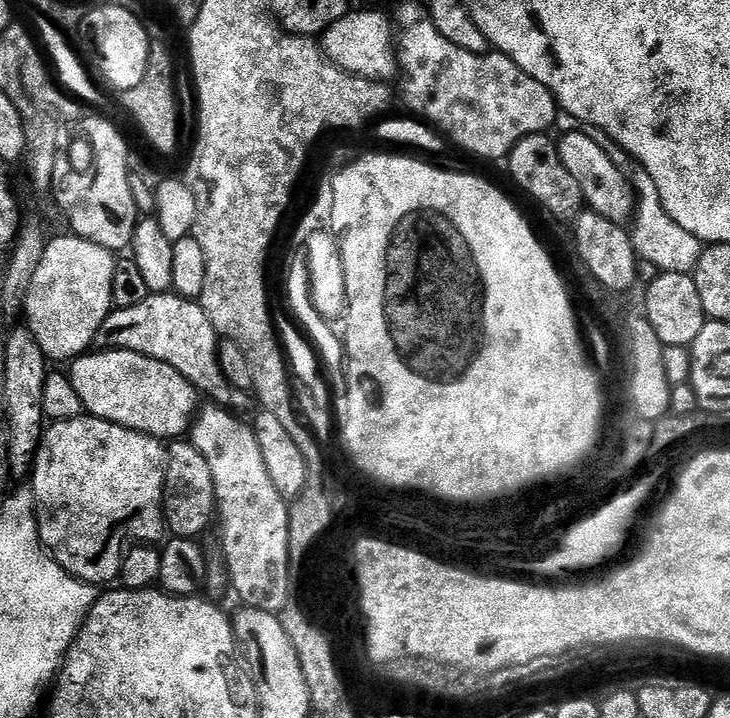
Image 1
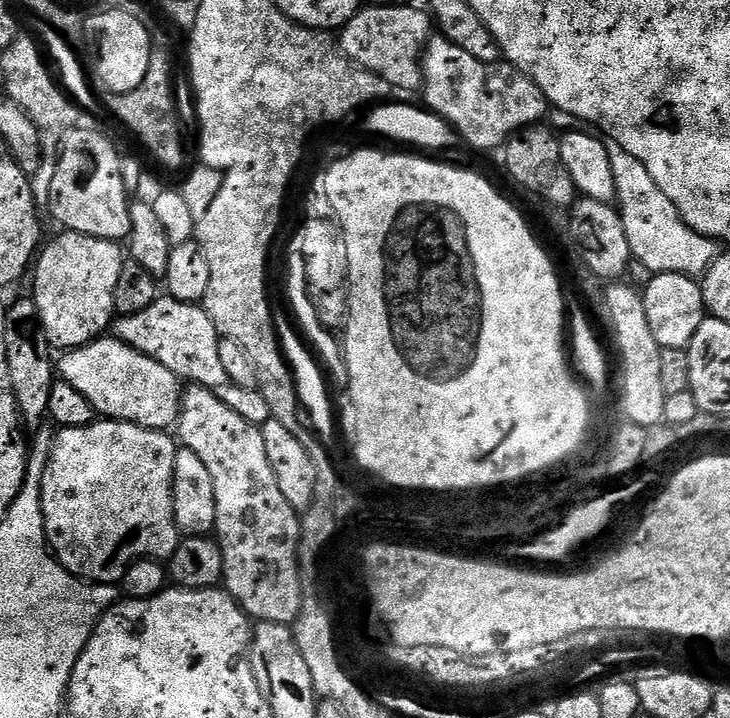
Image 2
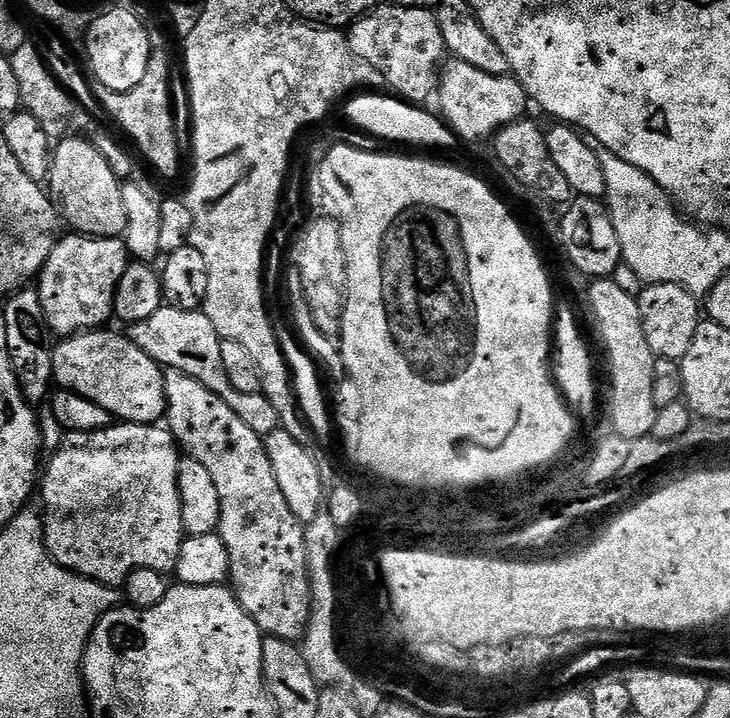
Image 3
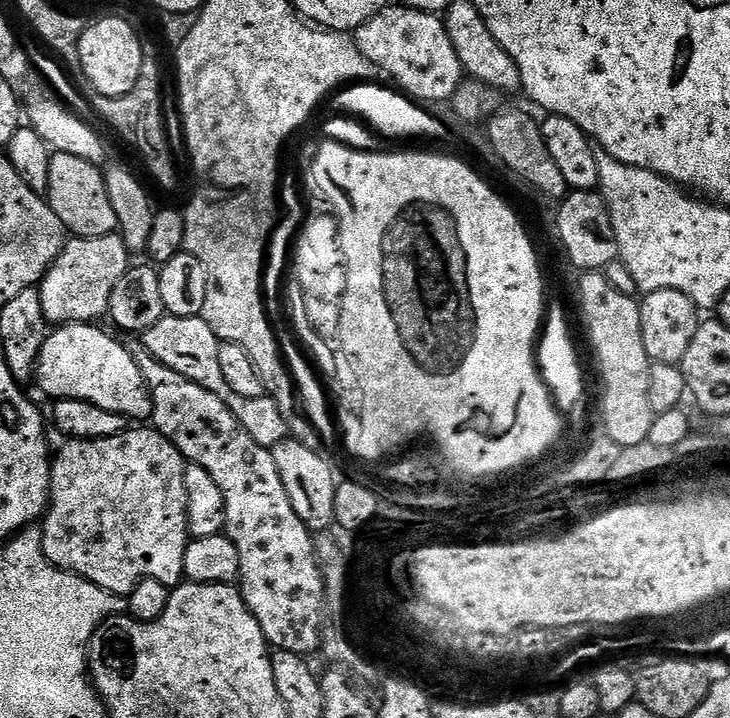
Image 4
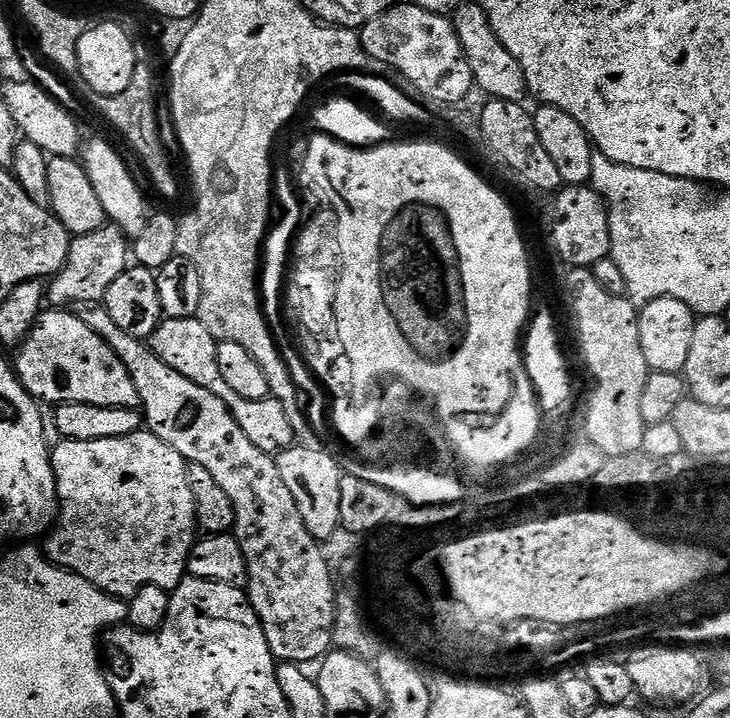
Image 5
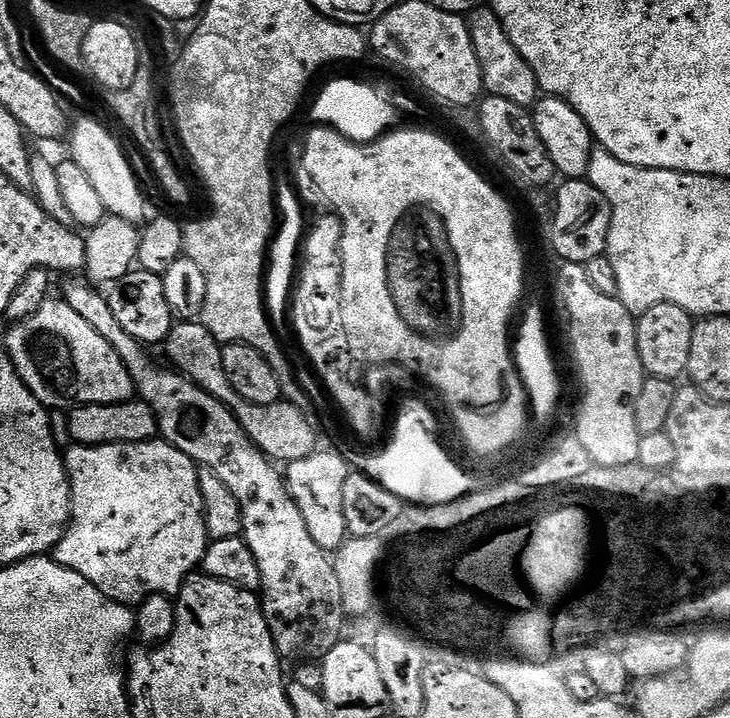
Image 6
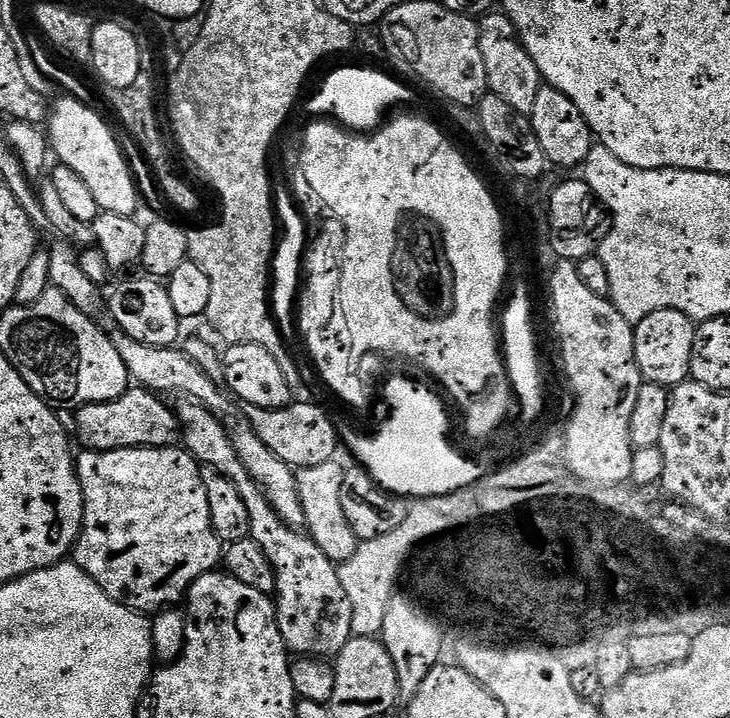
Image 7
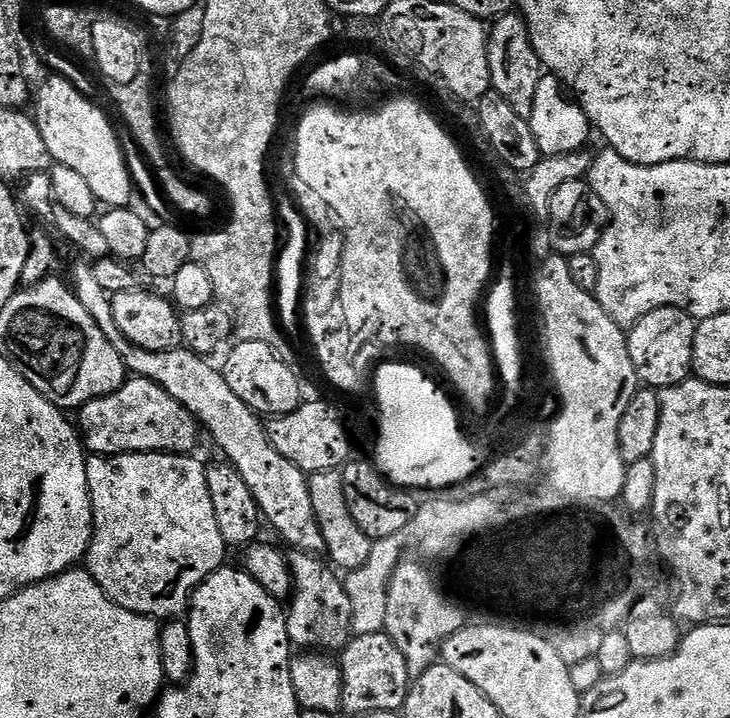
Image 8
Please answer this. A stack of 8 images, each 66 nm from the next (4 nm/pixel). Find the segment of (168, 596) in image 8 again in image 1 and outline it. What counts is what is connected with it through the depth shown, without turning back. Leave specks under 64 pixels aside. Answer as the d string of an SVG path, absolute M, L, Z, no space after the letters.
M87 414L66 422L49 423L44 429L44 437L40 439L40 449L36 451L36 463L30 472L30 487L36 499L36 521L40 527L40 540L43 542L44 547L77 580L83 580L86 584L95 584L97 586L108 584L111 580L113 582L119 581L120 567L125 554L128 553L128 549L135 548L137 545L156 546L165 539L164 471L167 465L168 448L154 436L147 436L141 432L118 426L114 422L106 422L102 418Z

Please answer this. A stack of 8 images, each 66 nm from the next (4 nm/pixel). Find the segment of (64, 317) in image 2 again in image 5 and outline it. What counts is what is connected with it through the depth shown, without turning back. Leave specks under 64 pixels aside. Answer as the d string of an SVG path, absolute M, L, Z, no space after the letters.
M108 222L104 227L85 236L73 239L68 263L61 272L57 272L50 284L50 292L61 300L61 305L80 304L79 306L96 306L103 301L106 290L110 290L114 278L122 274L130 264L130 240L121 228Z

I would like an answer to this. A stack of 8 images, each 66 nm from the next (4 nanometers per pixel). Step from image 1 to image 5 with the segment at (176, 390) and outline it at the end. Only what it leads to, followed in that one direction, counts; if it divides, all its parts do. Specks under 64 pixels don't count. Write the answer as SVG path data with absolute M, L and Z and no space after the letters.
M48 310L41 315L40 319L36 321L36 326L33 328L31 335L28 336L27 340L24 341L22 347L19 349L18 355L20 355L20 357L18 357L17 360L14 360L14 371L16 375L20 377L20 383L24 385L27 392L29 392L31 396L36 397L37 401L43 402L45 405L48 403L49 406L69 404L70 402L82 402L83 404L93 404L94 406L139 409L140 395L132 381L132 373L126 370L126 366L122 366L122 362L117 358L115 350L112 349L112 347L107 344L97 332L90 330L90 326L86 326L86 322L82 322L79 315L73 314L73 316L71 316L71 314L68 313L71 311L60 311L64 312L51 312L51 310Z

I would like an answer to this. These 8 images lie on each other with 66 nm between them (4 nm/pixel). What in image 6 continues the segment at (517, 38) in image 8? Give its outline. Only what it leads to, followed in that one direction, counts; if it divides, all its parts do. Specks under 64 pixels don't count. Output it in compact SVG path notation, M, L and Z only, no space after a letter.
M485 6L467 13L470 42L474 42L474 50L478 54L478 62L482 66L484 91L487 95L507 98L510 102L518 102L518 106L531 109L541 95L538 78L534 78L534 70L530 70L530 62L518 54L514 42L506 38L506 30L502 30L502 22L491 8Z

